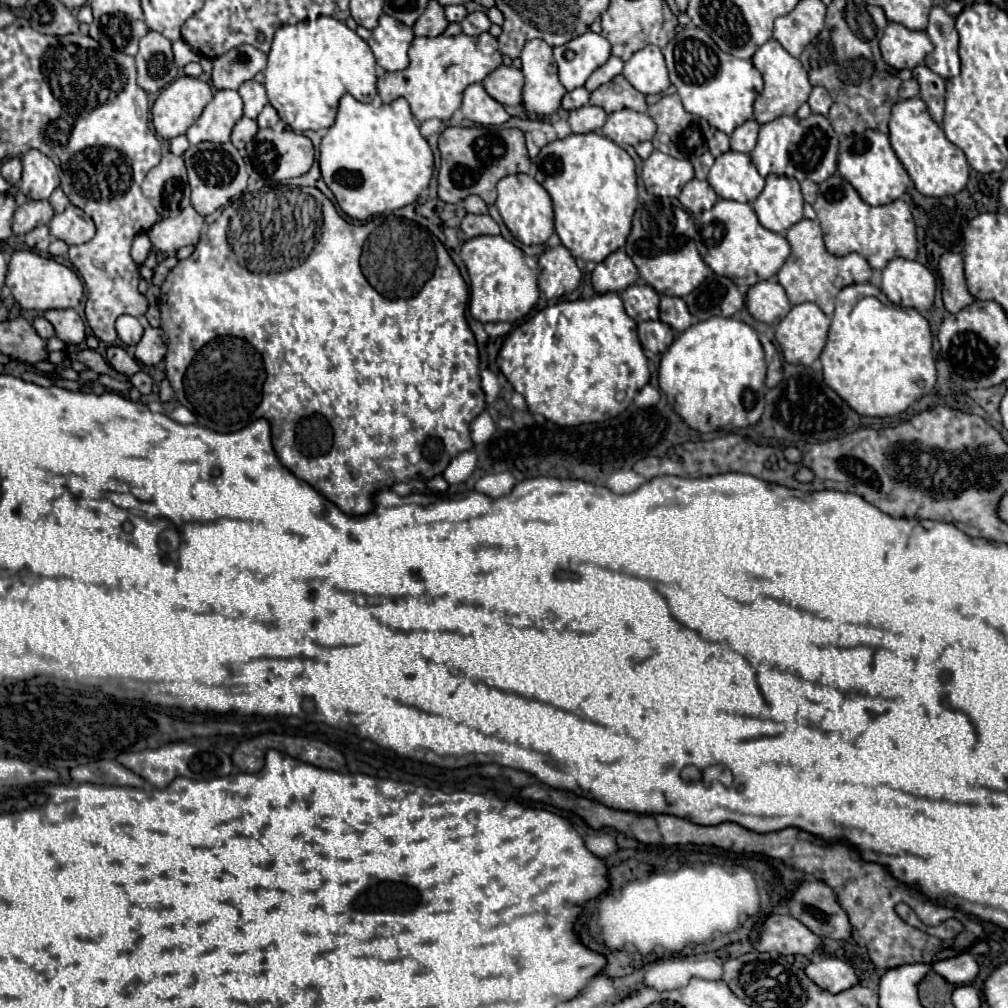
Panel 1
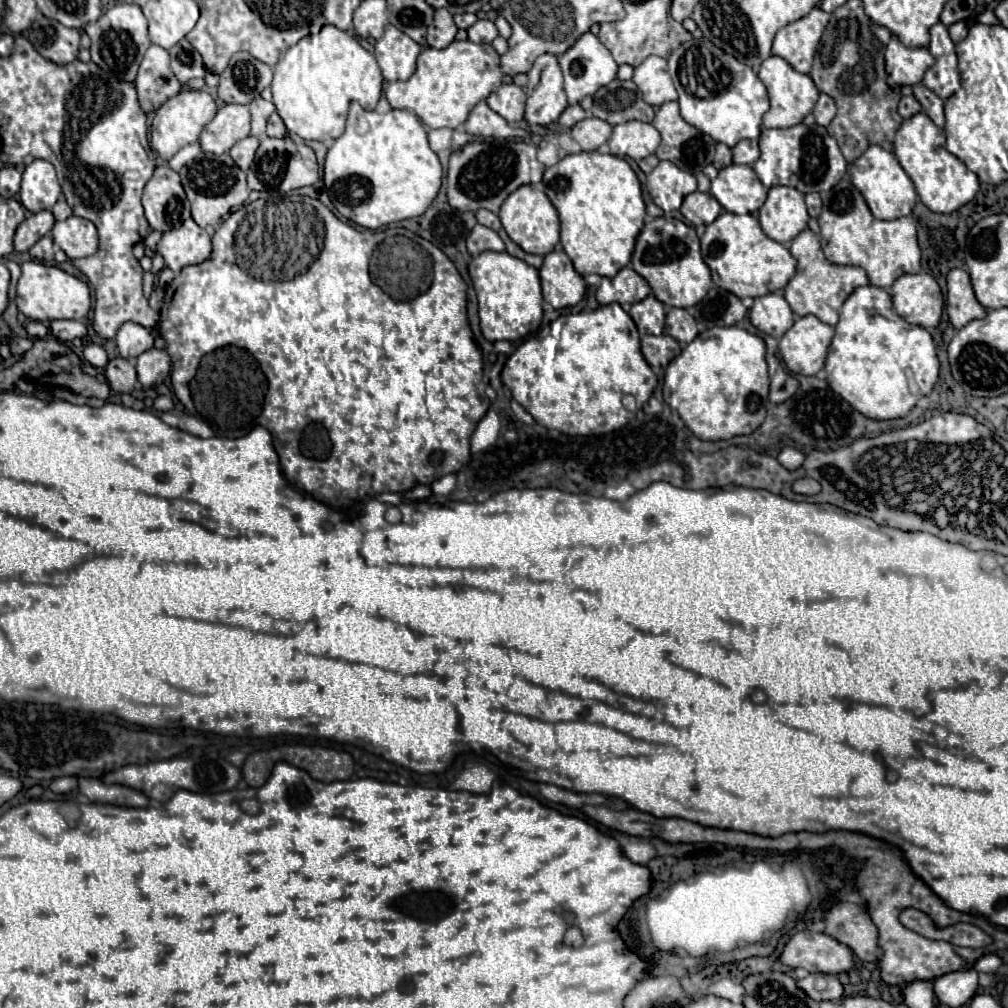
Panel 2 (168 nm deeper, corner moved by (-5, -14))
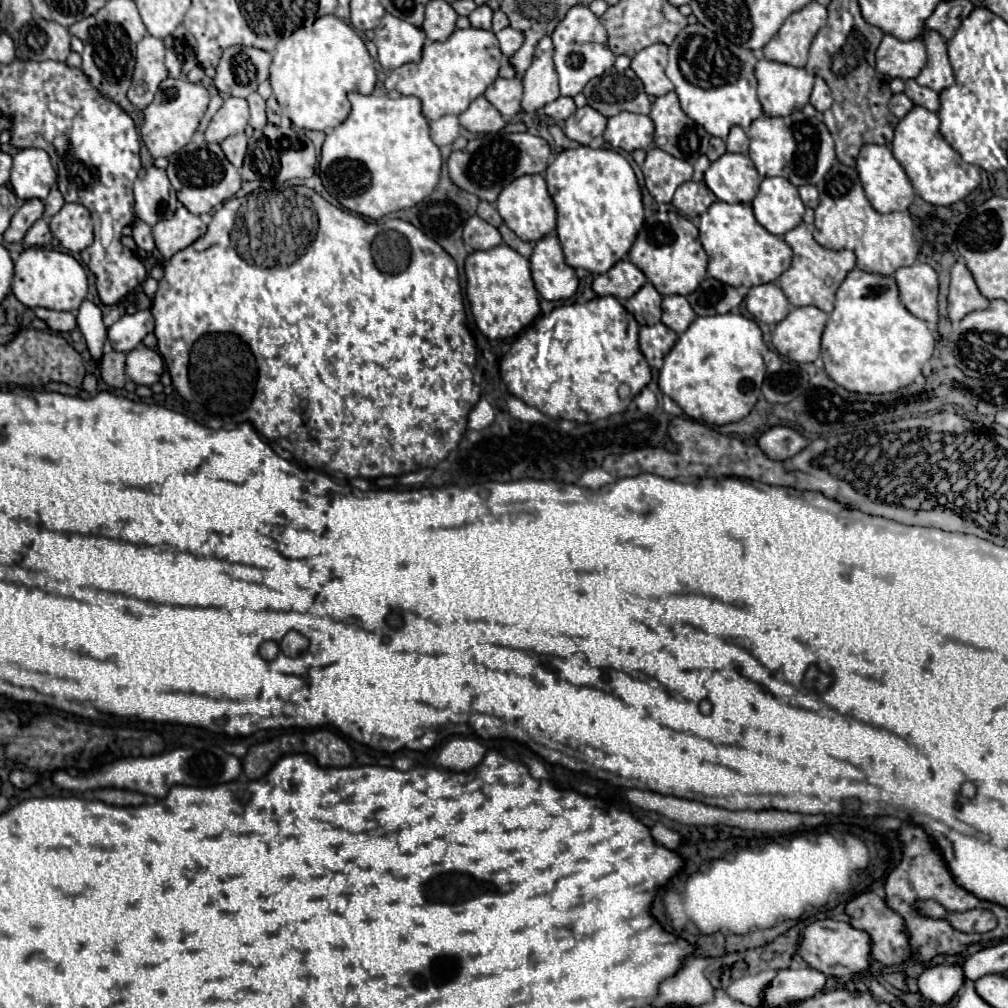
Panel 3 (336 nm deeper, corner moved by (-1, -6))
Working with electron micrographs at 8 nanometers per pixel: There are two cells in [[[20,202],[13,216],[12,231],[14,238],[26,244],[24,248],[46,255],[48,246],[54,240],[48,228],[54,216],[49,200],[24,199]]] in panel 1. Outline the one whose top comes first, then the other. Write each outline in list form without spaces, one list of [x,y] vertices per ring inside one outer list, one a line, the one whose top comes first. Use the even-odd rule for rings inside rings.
[[[24,199],[20,202],[13,216],[12,231],[14,238],[22,239],[23,235],[37,226],[48,225],[54,216],[49,200]]]
[[[43,225],[37,226],[31,232],[23,235],[21,242],[26,242],[26,244],[23,244],[24,248],[46,255],[49,250],[48,246],[50,246],[53,240],[48,225]]]

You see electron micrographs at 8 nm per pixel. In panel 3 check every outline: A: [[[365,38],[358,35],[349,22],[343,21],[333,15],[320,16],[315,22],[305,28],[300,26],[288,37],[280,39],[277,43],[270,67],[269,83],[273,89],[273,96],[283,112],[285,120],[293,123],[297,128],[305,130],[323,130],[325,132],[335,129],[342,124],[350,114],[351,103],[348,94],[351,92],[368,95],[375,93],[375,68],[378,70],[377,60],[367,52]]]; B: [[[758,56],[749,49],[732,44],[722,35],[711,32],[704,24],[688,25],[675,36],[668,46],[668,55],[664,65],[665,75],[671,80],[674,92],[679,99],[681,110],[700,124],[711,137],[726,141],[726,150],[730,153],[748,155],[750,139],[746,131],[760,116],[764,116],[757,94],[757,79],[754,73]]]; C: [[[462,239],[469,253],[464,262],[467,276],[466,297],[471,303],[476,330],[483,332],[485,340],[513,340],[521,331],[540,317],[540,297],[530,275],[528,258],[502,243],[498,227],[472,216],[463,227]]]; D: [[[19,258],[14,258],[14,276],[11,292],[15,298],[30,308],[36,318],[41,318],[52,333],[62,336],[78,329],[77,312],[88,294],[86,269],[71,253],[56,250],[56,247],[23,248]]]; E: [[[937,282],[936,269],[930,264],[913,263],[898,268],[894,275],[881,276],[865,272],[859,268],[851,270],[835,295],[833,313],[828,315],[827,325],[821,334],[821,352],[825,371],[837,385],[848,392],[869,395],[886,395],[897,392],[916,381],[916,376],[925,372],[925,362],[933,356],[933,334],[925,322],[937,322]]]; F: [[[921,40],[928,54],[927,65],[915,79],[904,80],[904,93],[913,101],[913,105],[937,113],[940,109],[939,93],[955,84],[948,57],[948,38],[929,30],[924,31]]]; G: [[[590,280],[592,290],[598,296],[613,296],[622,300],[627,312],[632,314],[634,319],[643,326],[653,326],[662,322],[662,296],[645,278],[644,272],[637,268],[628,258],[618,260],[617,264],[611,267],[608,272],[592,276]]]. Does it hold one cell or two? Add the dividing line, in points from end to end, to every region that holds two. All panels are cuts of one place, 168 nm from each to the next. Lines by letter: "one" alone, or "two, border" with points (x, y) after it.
A: one
B: two, border (746, 130), (739, 125), (734, 125), (728, 131), (726, 140)
C: two, border (502, 243), (488, 249), (469, 251)
D: two, border (32, 311), (37, 307), (47, 307), (76, 312)
E: two, border (894, 275), (898, 299), (924, 322)
F: two, border (914, 80), (921, 85), (931, 87), (938, 93)
G: two, border (648, 281), (635, 293), (622, 300)

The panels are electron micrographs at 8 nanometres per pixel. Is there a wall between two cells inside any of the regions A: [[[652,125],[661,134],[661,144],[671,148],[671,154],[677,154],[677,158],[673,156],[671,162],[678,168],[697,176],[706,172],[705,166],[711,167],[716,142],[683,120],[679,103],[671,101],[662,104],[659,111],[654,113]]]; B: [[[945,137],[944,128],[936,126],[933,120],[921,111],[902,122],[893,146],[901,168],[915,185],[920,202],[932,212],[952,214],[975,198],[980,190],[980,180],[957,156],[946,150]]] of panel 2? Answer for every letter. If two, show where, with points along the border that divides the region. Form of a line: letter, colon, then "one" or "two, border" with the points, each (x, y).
A: one
B: one

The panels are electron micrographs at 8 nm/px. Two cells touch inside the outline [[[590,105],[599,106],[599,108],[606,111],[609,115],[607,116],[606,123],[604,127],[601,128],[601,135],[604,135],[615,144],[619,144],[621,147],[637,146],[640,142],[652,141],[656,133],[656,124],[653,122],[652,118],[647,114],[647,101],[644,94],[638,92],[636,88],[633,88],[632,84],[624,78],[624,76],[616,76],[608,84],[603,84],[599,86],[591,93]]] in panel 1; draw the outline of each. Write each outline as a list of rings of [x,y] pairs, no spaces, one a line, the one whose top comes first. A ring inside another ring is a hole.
[[[616,76],[608,84],[596,88],[591,93],[589,103],[599,106],[608,114],[623,110],[623,108],[647,113],[647,101],[644,94],[633,88],[624,76]]]
[[[623,108],[607,116],[606,123],[601,128],[601,135],[621,147],[635,147],[640,142],[652,141],[656,127],[647,113]]]

